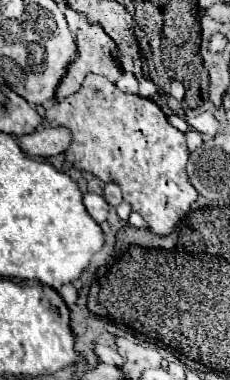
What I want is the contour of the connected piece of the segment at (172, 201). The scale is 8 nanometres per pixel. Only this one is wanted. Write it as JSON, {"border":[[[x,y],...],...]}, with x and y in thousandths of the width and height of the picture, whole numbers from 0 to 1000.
{"border":[[[396,192],[370,203],[352,234],[326,250],[230,271],[204,287],[196,313],[222,334],[291,334],[309,345],[317,371],[283,397],[283,418],[317,429],[343,450],[404,455],[439,476],[509,482],[535,503],[535,529],[552,529],[578,555],[622,566],[639,597],[665,613],[735,618],[770,597],[770,587],[822,561],[830,539],[857,529],[865,508],[830,487],[804,450],[804,429],[822,413],[804,355],[726,318],[717,297],[674,266],[613,250],[535,245],[465,203]]]}

